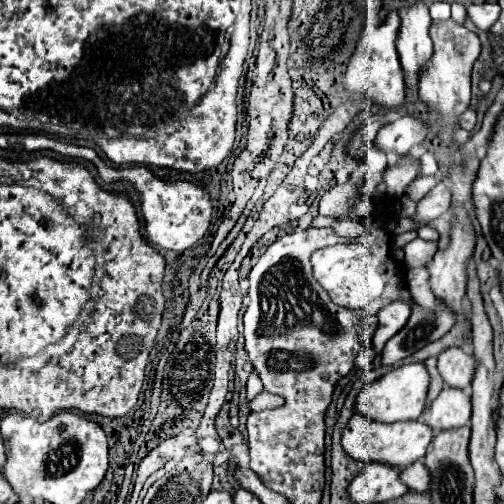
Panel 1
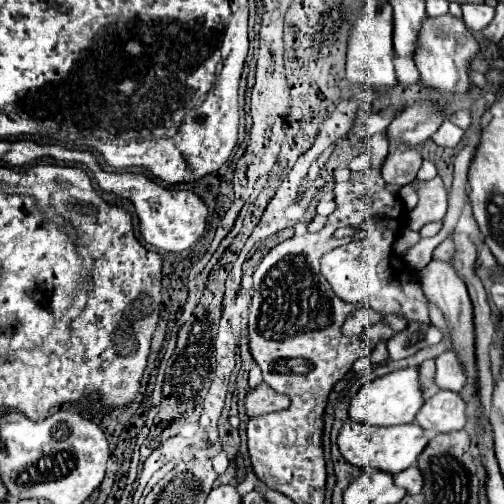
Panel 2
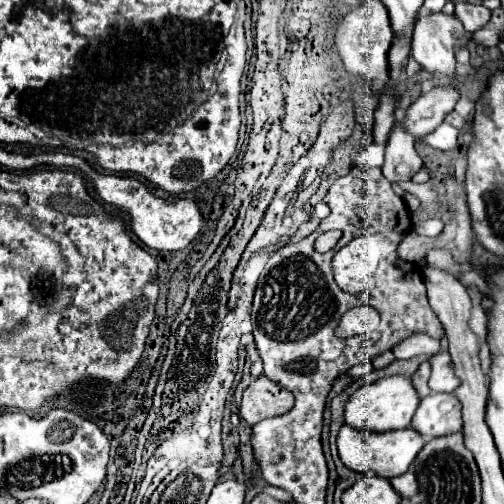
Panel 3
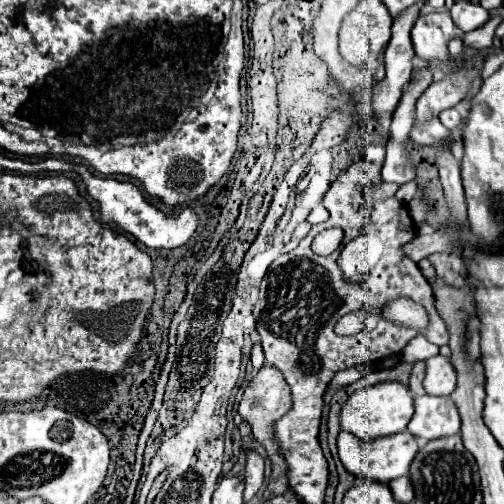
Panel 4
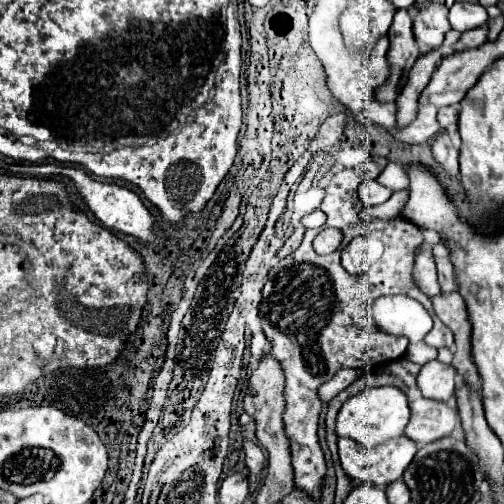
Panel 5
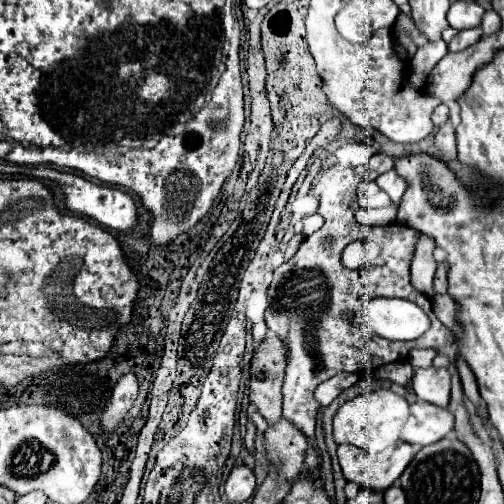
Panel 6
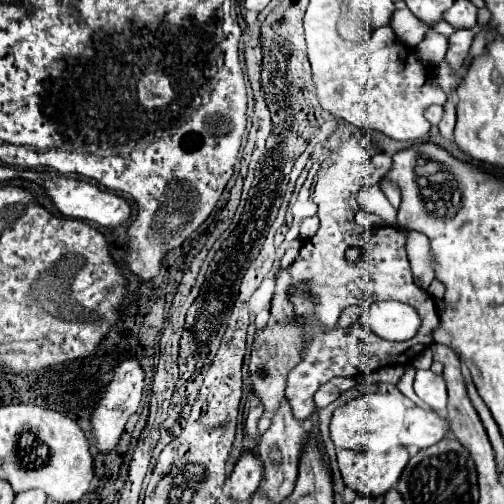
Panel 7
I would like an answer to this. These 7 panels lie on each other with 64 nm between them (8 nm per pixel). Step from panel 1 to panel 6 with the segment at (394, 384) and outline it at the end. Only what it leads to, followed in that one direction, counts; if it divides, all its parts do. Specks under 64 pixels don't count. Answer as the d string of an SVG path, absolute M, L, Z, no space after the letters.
M374 390L368 394L360 394L346 404L340 406L340 410L334 416L334 440L336 444L348 442L362 450L378 452L390 444L396 444L400 440L402 426L408 420L408 402L394 390Z

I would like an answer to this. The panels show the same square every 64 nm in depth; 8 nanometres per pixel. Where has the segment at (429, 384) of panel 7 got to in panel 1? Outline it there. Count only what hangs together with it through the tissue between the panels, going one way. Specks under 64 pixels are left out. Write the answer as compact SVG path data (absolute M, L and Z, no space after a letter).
M448 348L438 356L438 370L446 384L454 388L468 388L476 374L476 358L462 348Z

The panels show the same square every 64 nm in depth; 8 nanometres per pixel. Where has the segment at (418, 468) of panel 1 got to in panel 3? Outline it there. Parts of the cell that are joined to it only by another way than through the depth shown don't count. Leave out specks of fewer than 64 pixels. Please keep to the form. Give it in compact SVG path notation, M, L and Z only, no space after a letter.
M410 468L408 472L396 476L390 480L390 484L394 486L394 490L404 496L404 498L412 498L418 492L418 484L416 484L416 472Z

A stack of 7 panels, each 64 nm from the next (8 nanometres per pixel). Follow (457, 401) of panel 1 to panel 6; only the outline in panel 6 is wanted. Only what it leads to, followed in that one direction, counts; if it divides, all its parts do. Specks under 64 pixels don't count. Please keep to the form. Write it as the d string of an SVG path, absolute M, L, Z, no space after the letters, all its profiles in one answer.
M416 400L410 404L410 418L402 428L402 440L416 448L428 446L454 430L454 416L448 408Z

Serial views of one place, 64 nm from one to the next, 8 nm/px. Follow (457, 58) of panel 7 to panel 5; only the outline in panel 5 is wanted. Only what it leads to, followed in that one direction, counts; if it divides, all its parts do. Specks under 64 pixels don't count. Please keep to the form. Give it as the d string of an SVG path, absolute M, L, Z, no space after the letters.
M488 24L468 30L460 36L460 40L454 44L454 50L466 50L466 48L478 48L488 42Z

